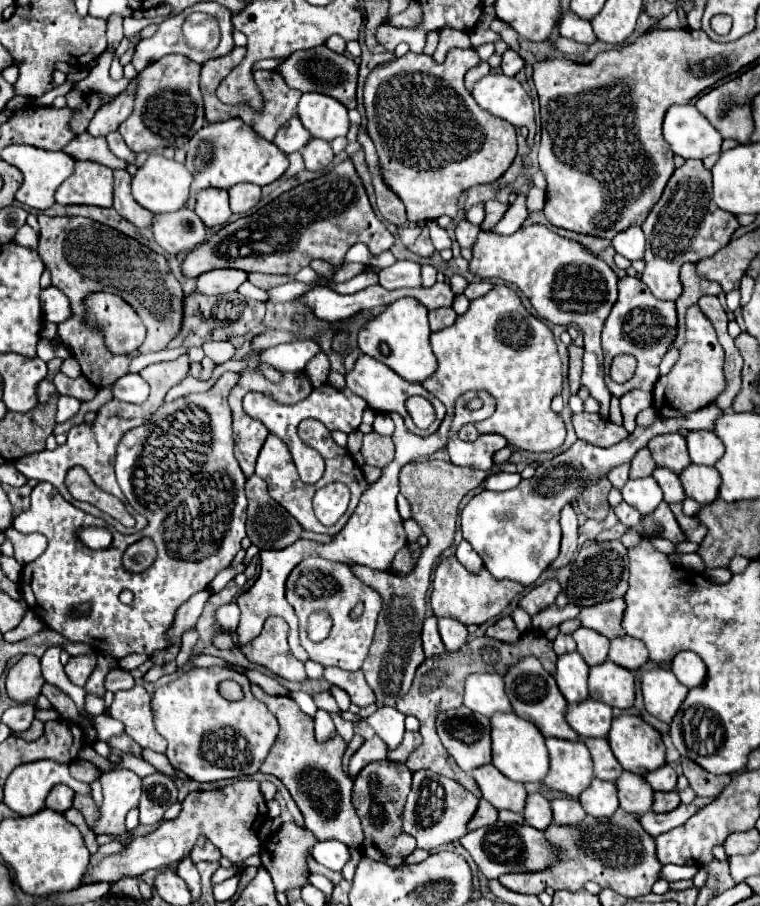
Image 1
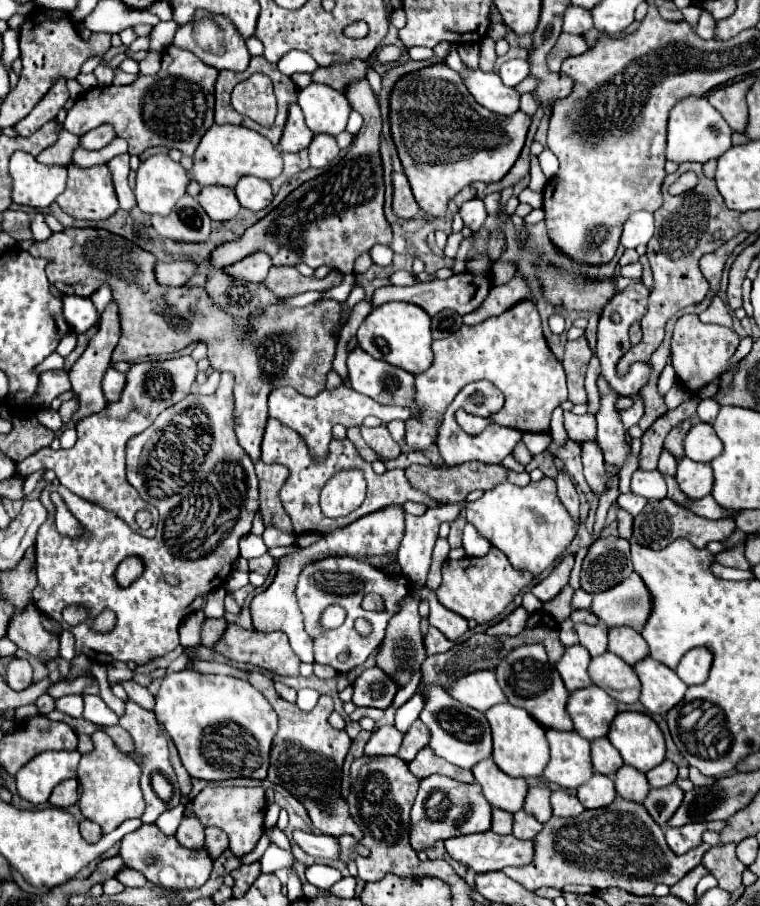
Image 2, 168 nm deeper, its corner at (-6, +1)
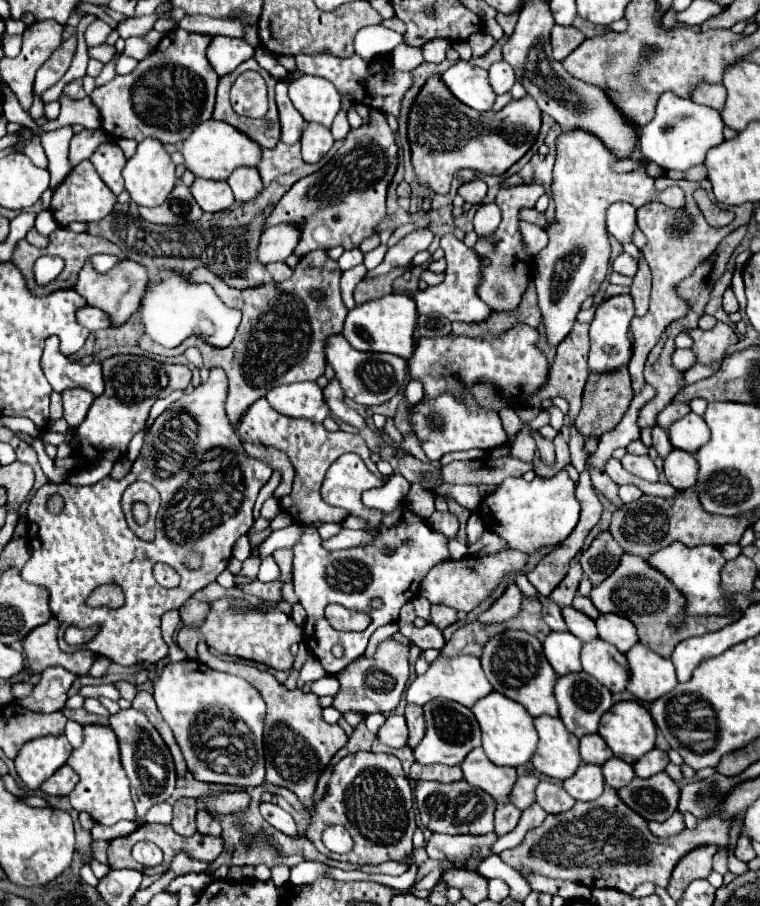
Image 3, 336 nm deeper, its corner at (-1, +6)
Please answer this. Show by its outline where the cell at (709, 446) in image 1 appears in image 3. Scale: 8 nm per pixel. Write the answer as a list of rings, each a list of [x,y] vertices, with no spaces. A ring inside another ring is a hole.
[[[689,412],[687,416],[673,422],[669,426],[667,434],[669,434],[673,448],[679,448],[679,450],[685,450],[691,454],[695,454],[695,450],[699,450],[699,446],[707,444],[707,438],[711,436],[705,420],[701,416],[697,416],[695,412]]]

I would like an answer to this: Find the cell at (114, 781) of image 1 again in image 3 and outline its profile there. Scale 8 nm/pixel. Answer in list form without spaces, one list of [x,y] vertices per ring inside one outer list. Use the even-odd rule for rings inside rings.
[[[83,726],[83,744],[71,752],[67,764],[79,774],[79,784],[69,794],[71,806],[77,812],[87,812],[95,822],[111,826],[119,820],[133,820],[135,806],[129,794],[129,782],[119,760],[119,746],[115,732],[109,726]]]

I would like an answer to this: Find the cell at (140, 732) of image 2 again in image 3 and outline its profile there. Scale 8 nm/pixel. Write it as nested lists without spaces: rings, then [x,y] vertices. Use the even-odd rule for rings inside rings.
[[[135,708],[119,710],[117,714],[109,716],[109,724],[117,734],[119,748],[121,748],[121,764],[131,780],[131,796],[135,802],[137,818],[143,818],[153,804],[165,802],[175,790],[177,774],[175,774],[171,752],[165,746],[159,732],[155,730],[155,726],[147,720],[147,716],[143,716],[143,712]]]

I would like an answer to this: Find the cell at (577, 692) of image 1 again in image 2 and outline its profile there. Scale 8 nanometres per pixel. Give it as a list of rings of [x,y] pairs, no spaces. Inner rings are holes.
[[[582,645],[566,647],[566,653],[556,663],[556,669],[568,691],[576,691],[576,689],[592,685],[588,675],[588,663],[590,663],[590,653],[586,647]]]

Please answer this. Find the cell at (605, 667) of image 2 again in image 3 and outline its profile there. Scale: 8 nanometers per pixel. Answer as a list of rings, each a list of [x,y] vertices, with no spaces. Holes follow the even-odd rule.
[[[595,638],[581,648],[583,670],[595,676],[611,692],[621,692],[627,686],[629,666],[625,654],[621,654],[613,644]]]

